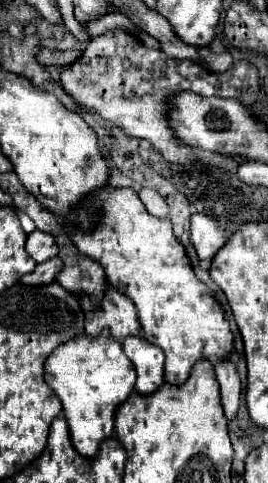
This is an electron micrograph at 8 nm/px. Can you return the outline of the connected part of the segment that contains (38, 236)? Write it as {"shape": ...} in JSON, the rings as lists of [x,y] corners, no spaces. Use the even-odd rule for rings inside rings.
{"shape":[[[33,231],[27,237],[27,253],[37,261],[43,263],[47,259],[57,257],[57,243],[53,239],[53,235],[43,233],[43,231]]]}

